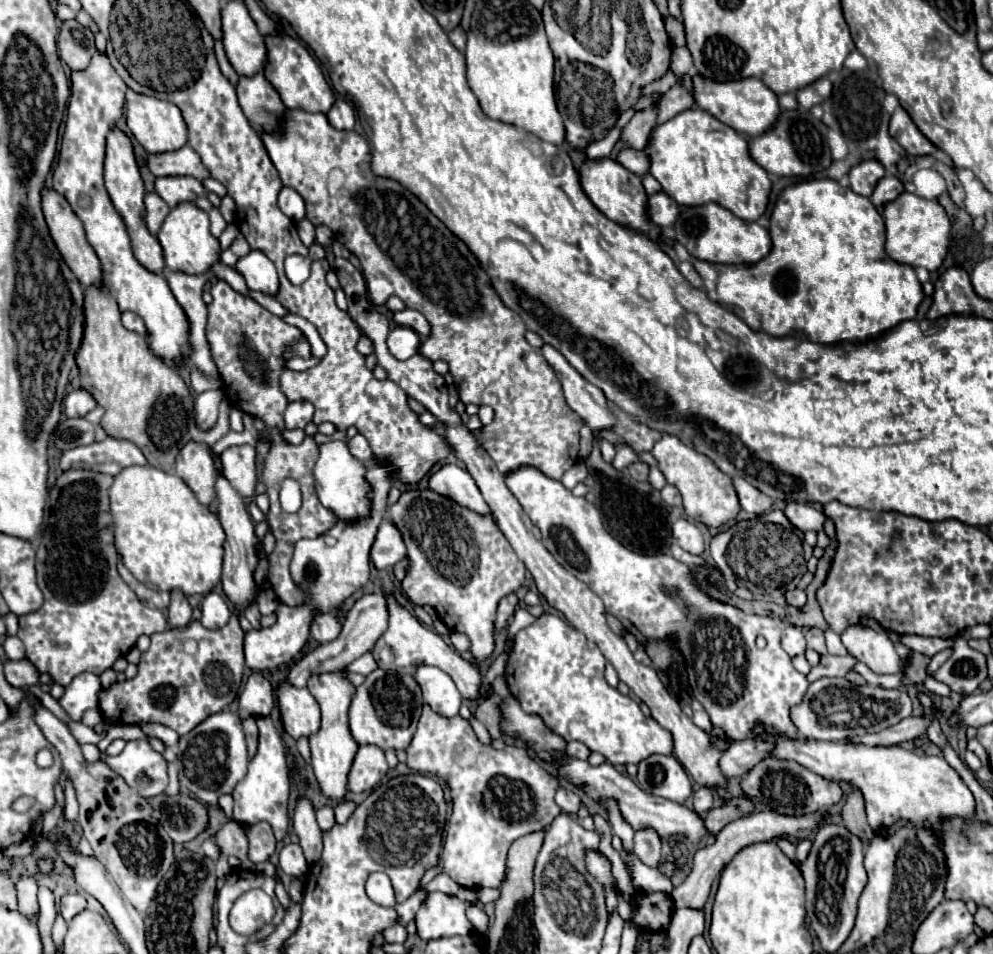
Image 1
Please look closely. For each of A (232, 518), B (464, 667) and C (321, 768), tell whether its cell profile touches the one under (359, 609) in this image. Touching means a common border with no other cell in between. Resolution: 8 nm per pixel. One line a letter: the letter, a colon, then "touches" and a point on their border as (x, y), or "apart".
A: apart
B: touches (388, 622)
C: touches (321, 672)

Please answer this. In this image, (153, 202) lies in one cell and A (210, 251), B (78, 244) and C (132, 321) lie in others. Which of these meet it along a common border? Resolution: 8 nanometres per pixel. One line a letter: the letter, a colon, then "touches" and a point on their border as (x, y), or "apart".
A: touches (163, 221)
B: apart
C: apart

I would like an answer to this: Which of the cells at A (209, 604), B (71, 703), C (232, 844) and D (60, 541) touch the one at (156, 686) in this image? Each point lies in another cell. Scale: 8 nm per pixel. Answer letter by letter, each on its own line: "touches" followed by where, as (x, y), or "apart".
A: touches (213, 629)
B: touches (97, 698)
C: apart
D: touches (158, 631)

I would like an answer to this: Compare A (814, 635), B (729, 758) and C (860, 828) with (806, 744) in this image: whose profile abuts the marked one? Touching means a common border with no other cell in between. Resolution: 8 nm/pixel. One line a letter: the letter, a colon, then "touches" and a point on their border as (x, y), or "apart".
A: apart
B: touches (765, 741)
C: touches (865, 810)

